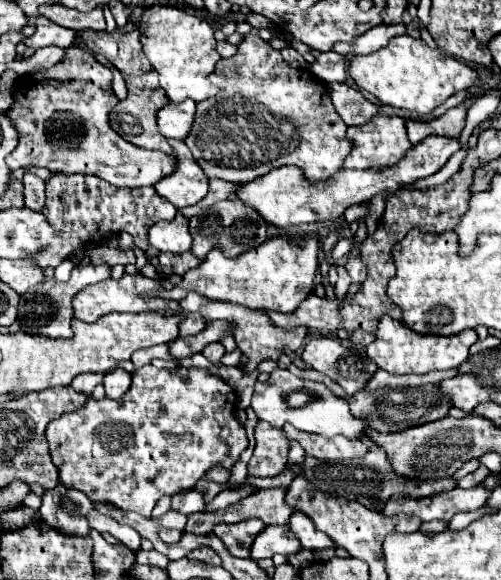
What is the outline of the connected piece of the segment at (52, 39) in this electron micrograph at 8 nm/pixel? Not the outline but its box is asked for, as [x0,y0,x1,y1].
[25,16,77,48]

